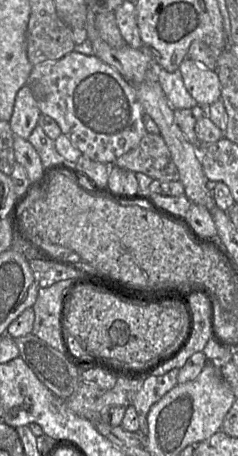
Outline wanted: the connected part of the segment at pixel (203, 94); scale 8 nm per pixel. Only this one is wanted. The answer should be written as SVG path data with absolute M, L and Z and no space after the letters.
M186 57L178 70L182 75L185 88L198 105L208 107L220 99L221 85L213 69L205 68Z

